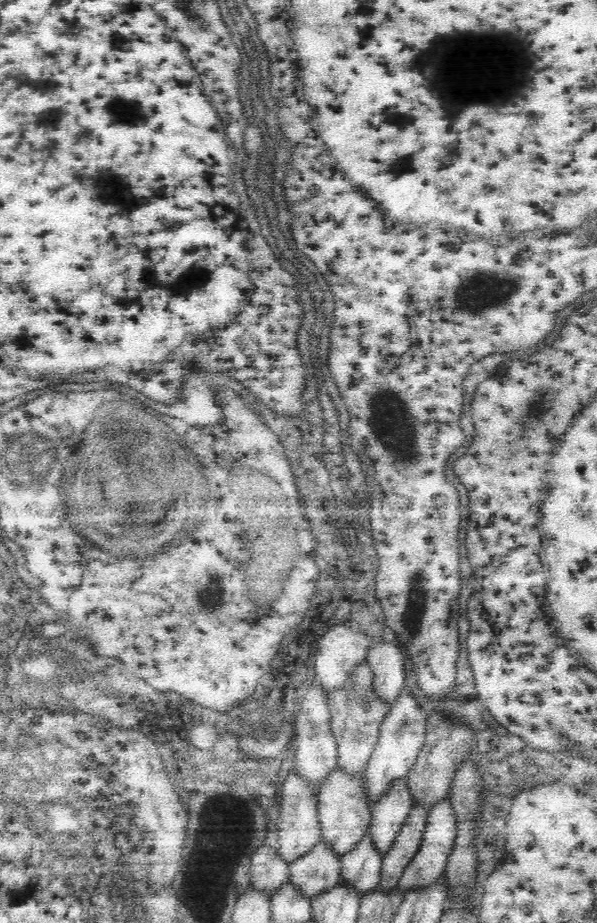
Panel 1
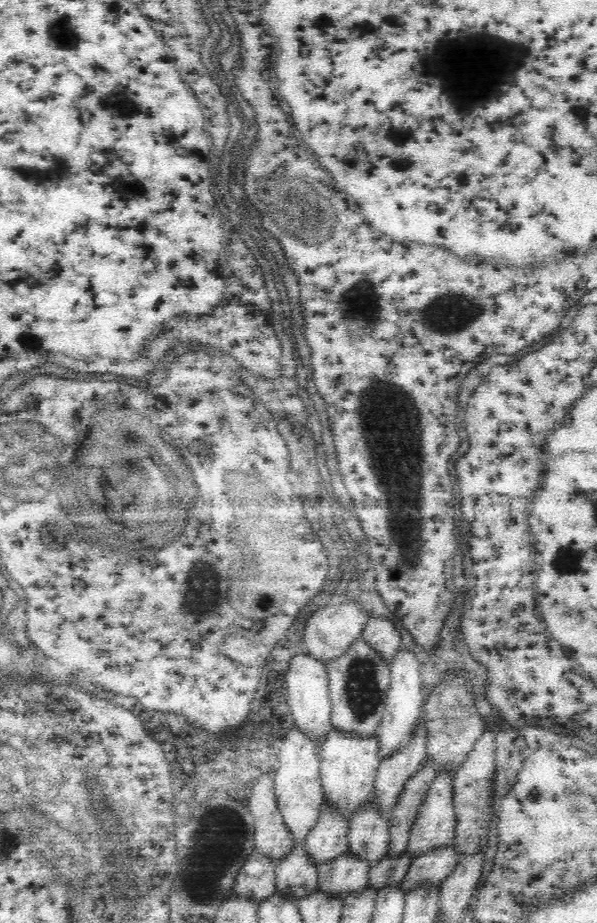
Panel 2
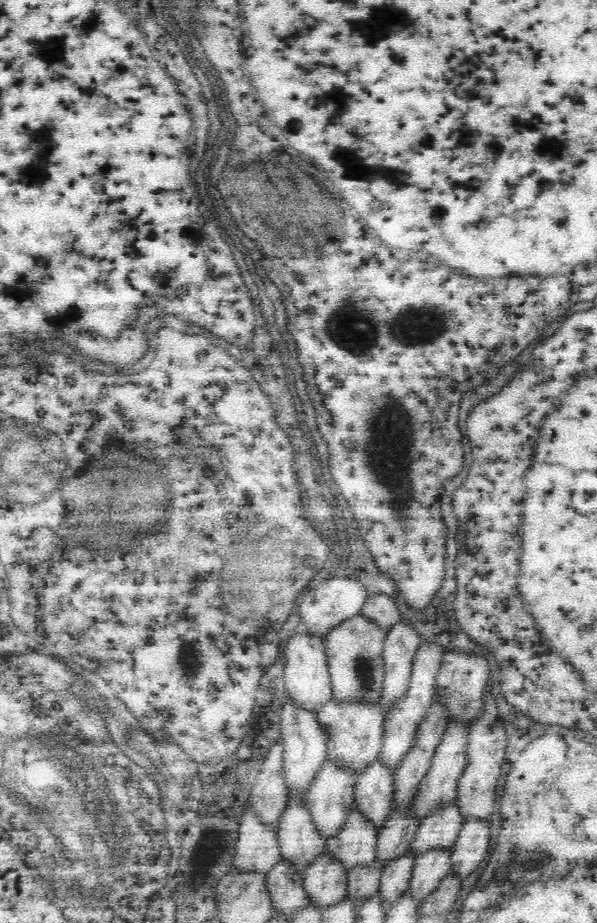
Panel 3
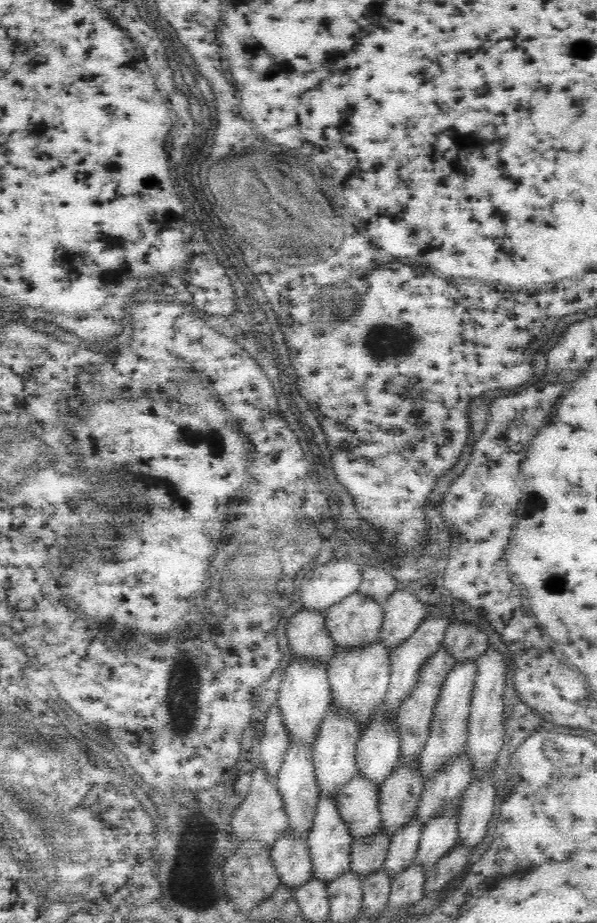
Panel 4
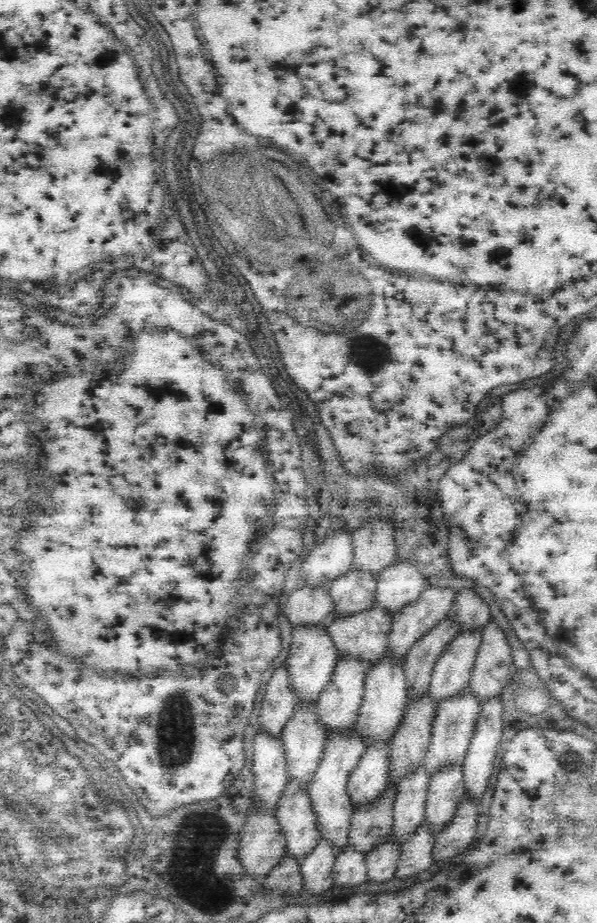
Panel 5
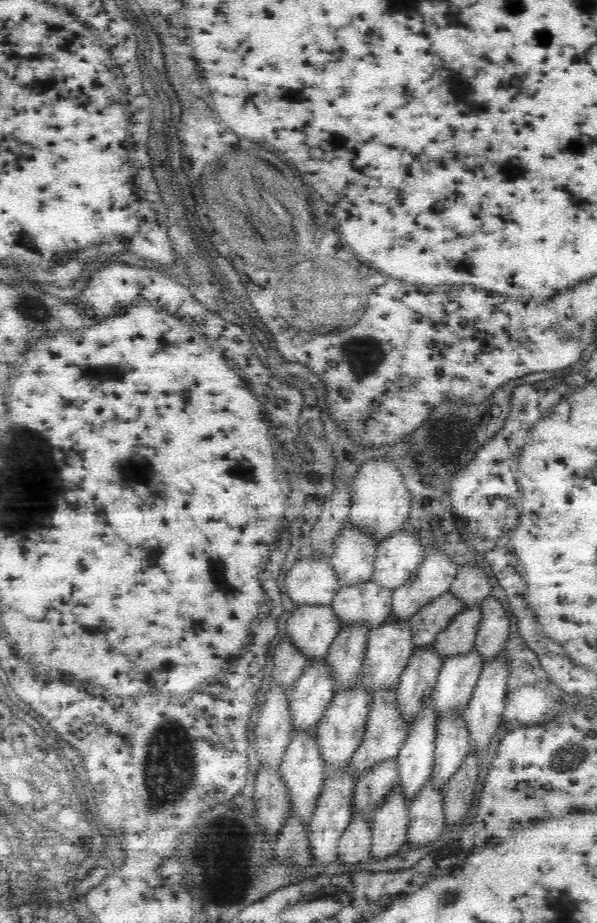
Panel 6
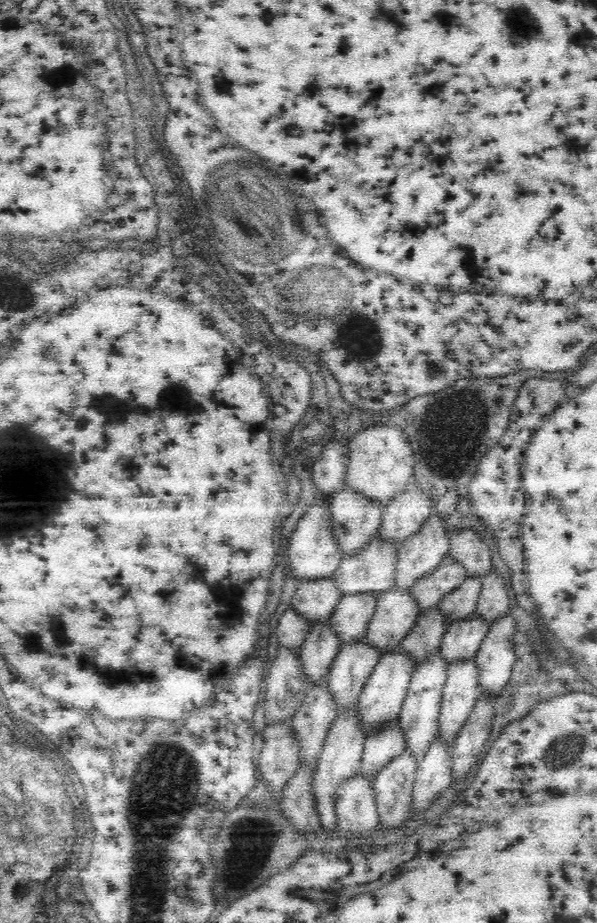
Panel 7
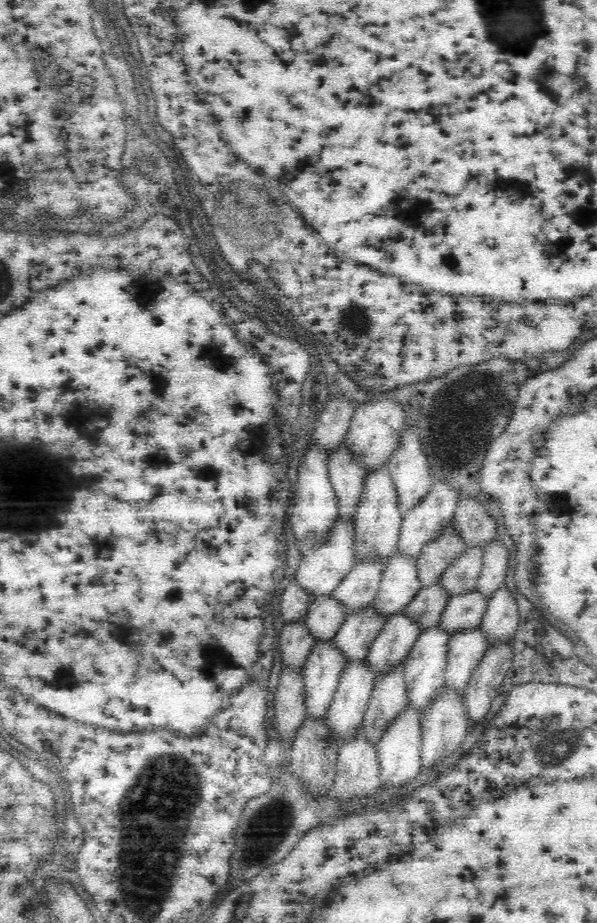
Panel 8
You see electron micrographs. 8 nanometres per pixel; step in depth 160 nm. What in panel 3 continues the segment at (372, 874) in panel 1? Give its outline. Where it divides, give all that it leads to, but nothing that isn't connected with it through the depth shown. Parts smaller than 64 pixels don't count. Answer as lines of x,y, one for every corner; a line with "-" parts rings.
380,758
356,777
353,806
362,813
362,817
372,823
376,835
384,828
393,808
392,790
392,773

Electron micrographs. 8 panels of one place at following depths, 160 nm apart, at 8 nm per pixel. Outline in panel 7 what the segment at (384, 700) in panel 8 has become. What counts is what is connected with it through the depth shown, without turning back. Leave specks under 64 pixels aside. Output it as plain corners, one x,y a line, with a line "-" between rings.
392,723
383,731
368,735
363,746
362,775
372,784
376,775
404,750
406,743
399,723

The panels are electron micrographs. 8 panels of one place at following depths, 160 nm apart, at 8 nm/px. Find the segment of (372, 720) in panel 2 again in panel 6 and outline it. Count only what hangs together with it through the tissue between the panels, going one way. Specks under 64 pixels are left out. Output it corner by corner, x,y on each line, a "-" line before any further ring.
348,522
336,539
334,554
331,556
332,570
340,587
361,587
373,581
373,570
377,556
377,544
372,537
354,529

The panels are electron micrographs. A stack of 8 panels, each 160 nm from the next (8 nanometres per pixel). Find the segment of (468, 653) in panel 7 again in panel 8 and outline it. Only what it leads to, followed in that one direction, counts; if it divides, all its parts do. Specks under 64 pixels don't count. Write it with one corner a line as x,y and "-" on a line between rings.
476,589
469,593
450,597
440,619
440,629
449,637
460,631
480,629
488,599

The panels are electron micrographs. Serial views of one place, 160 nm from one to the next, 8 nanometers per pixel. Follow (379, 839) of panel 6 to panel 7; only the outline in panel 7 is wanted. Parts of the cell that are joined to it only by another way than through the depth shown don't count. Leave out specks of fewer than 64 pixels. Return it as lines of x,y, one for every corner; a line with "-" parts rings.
406,749
376,775
372,785
380,828
398,828
410,818
416,771
414,757

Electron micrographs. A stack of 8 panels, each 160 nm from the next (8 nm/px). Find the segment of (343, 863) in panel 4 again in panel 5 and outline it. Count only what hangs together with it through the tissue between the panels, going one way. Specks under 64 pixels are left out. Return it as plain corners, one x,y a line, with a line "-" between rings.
354,730
347,735
334,733
325,742
318,770
308,788
312,809
314,809
314,815
316,815
316,823
318,823
318,831
320,831
319,839
326,839
332,845
336,855
341,853
349,844
349,832
354,808
352,808
350,802
347,784
352,770
360,762
364,751
364,743
358,737
358,731

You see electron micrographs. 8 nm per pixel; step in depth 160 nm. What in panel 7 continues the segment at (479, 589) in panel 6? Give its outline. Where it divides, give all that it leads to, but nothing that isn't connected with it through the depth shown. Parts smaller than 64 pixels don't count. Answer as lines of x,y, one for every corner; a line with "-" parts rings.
462,529
452,533
449,542
450,557
464,569
467,578
478,578
482,582
492,569
487,538
472,529

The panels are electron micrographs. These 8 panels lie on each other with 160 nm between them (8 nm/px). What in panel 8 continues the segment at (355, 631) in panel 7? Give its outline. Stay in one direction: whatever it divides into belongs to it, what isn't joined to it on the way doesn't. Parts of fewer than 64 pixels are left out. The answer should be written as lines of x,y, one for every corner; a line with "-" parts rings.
372,561
356,563
346,575
346,580
342,581
331,595
340,603
340,605
342,605
342,607
344,607
346,614
359,613
367,606
373,604
373,600
376,598
380,586
382,573
382,565
376,563
376,561
373,563

